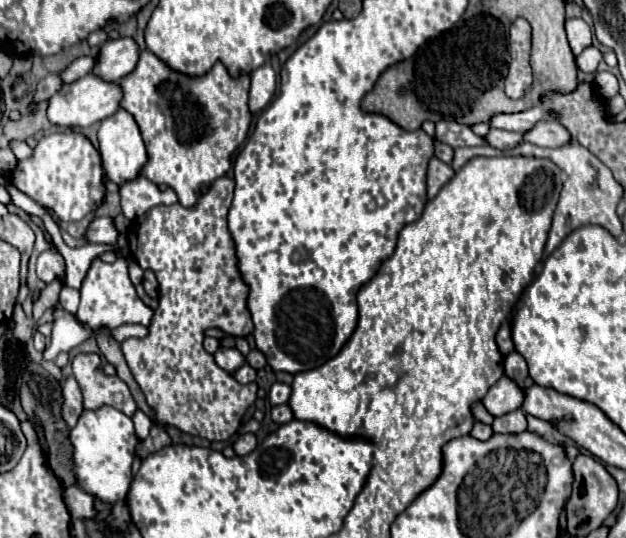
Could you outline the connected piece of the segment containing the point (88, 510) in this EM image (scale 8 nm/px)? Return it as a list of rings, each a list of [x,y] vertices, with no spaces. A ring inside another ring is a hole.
[[[79,486],[65,488],[65,504],[75,520],[87,520],[97,514],[97,510],[93,510],[93,496],[83,492]]]

